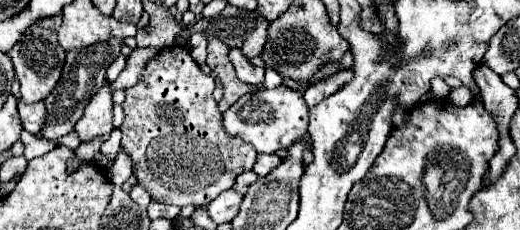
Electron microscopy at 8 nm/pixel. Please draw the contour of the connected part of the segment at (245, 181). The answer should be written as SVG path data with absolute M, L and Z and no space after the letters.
M244 171L244 173L240 173L238 177L236 177L236 183L234 183L234 191L238 191L240 195L246 195L246 191L248 191L248 187L256 181L256 173L254 171Z

